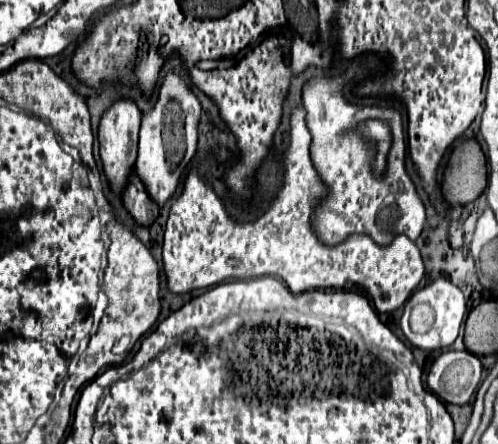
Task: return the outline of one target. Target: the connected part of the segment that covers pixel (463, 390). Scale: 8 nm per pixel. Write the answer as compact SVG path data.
M444 352L440 354L428 374L428 388L440 400L450 404L466 404L478 390L482 364L470 352Z

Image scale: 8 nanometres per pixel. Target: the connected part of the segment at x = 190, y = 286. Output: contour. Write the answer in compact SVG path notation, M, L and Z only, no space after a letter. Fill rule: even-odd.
M304 106L292 112L292 138L284 156L288 176L284 176L284 186L272 206L256 220L244 224L234 222L228 216L222 198L206 186L196 168L186 176L182 196L170 206L162 246L162 266L172 294L215 286L224 278L244 280L278 276L295 294L317 288L360 290L374 300L378 312L394 312L410 298L412 290L424 276L424 264L420 250L406 236L396 236L392 246L376 246L366 236L350 236L344 244L328 247L320 244L312 232L312 208L326 196L326 188L310 160L310 132L304 128L304 116Z

